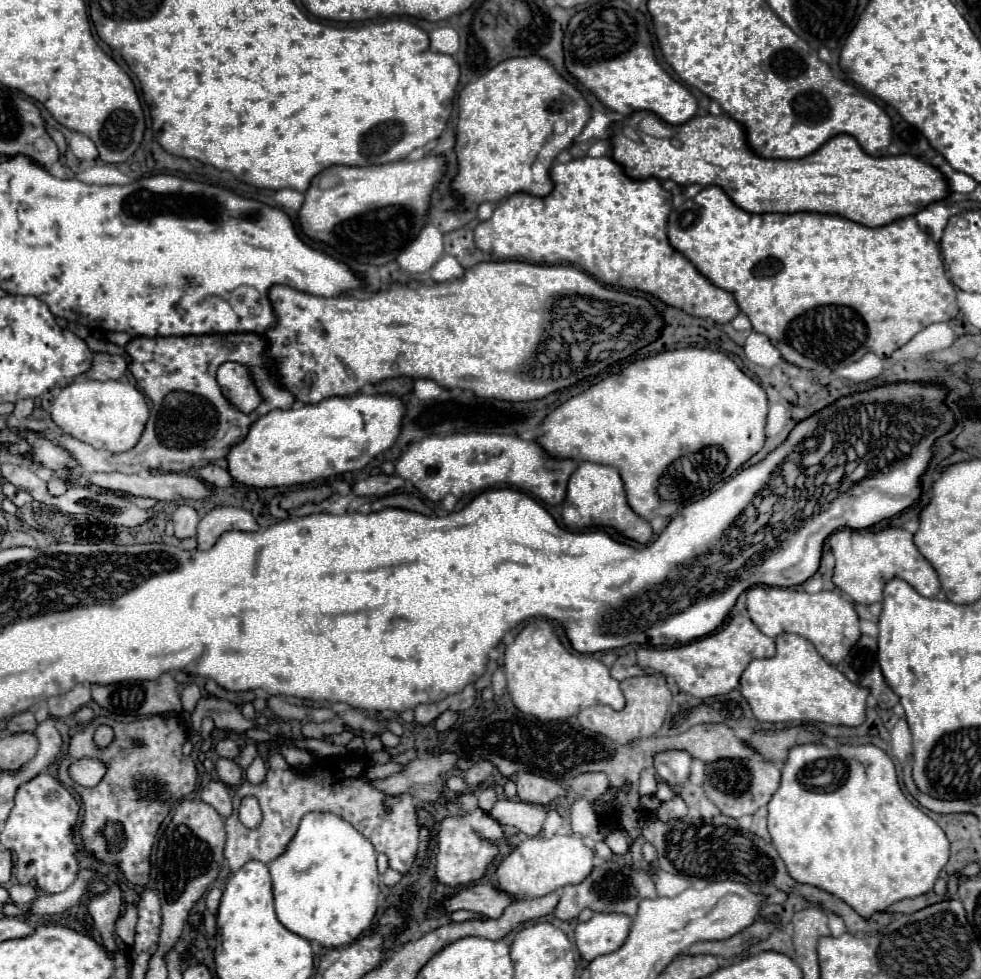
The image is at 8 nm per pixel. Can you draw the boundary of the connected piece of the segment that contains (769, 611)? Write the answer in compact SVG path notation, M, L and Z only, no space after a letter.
M759 585L747 591L747 611L757 629L769 637L795 633L809 639L829 665L839 665L861 637L859 617L853 603L843 599L837 591L819 591L811 595L801 589Z

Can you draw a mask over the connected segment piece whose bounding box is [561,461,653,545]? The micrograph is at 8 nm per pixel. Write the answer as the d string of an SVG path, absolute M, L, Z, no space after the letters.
M589 461L579 463L579 467L575 469L575 473L569 479L561 519L563 519L565 527L571 531L591 529L591 527L611 527L619 535L623 535L625 539L633 539L641 545L649 543L649 539L653 537L651 525L645 519L637 517L631 511L631 507L627 505L625 489L623 489L623 481L619 477L619 471L615 467L597 465L597 463L589 463Z

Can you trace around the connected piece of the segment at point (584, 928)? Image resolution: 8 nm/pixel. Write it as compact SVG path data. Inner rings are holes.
M595 913L587 923L575 927L575 943L585 961L611 953L627 939L631 919L619 913Z

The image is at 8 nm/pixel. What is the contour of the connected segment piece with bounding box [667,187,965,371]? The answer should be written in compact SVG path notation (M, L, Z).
M707 187L701 189L697 197L687 199L679 209L671 211L669 221L667 221L667 237L673 249L681 251L685 259L689 259L701 275L705 275L713 285L729 291L735 299L739 309L749 317L753 331L763 333L771 339L773 347L781 351L781 357L787 363L793 363L801 369L811 369L811 371L825 371L827 367L833 371L837 367L851 365L859 361L867 351L875 353L879 357L891 357L893 351L897 351L901 345L905 345L917 331L923 327L937 323L937 321L951 321L958 319L965 323L965 313L961 313L957 305L957 291L961 291L949 277L949 269L943 261L941 247L931 239L929 233L925 233L915 217L901 217L893 223L881 225L881 227L865 227L855 221L837 217L837 215L819 215L819 213L793 213L793 215L779 215L779 213L765 213L765 215L753 215L743 209L739 209L721 187Z

